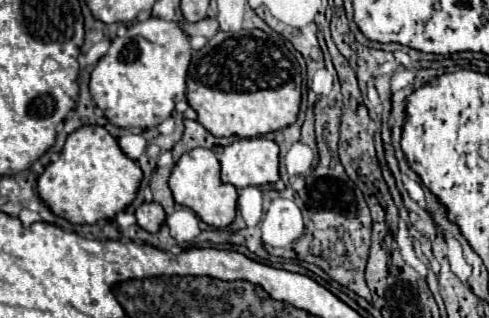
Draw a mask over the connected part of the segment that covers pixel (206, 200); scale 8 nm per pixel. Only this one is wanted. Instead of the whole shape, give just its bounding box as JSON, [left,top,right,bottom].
[169,147,237,229]

